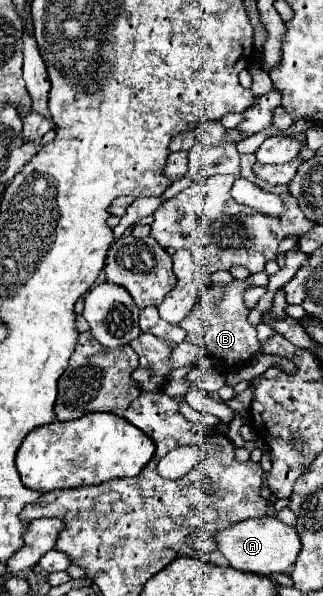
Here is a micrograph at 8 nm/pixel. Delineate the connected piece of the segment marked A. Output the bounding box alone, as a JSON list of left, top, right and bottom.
[215,517,301,575]

